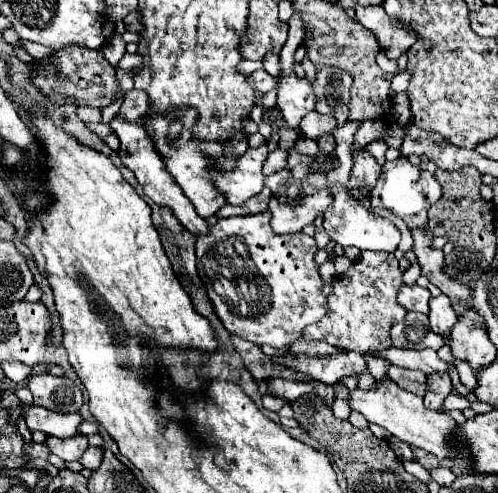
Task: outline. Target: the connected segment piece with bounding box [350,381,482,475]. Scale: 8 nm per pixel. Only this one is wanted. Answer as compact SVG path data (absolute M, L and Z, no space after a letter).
M392 381L378 383L374 391L362 391L356 387L350 393L350 409L360 411L370 423L384 427L400 441L432 453L438 459L438 465L450 469L454 475L462 475L462 473L482 475L474 469L474 459L470 455L468 445L464 445L464 441L458 437L458 433L454 433L454 431L458 431L458 423L444 411L428 409L424 405L422 397L400 389L396 383L392 383Z

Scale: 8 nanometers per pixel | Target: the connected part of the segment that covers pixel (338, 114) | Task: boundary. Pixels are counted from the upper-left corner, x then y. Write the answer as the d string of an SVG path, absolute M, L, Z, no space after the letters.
M322 67L316 71L316 81L312 83L316 95L316 111L332 115L342 127L348 119L348 91L352 87L352 77L344 69Z

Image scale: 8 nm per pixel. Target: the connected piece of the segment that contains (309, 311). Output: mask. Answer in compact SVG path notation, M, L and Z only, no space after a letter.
M269 211L264 213L258 213L258 215L246 215L246 217L228 217L228 219L218 219L218 223L210 225L210 233L208 237L196 237L196 259L198 259L198 277L202 279L204 287L206 287L206 293L214 305L214 311L216 315L220 317L222 325L232 333L232 335L238 335L246 341L252 341L254 345L272 345L276 349L282 349L282 347L290 347L300 335L302 335L302 329L310 323L316 323L320 321L324 315L328 315L330 307L328 307L328 299L322 295L322 279L320 279L320 269L318 269L318 263L314 261L316 257L316 239L314 237L308 237L304 235L302 231L296 233L296 235L278 235L274 233L271 227L271 213Z

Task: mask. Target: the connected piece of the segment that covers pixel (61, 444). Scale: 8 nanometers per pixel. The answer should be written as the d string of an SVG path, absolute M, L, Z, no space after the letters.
M74 435L68 439L58 439L58 437L48 437L46 447L50 453L58 455L64 461L76 461L88 447L88 439L84 435Z

